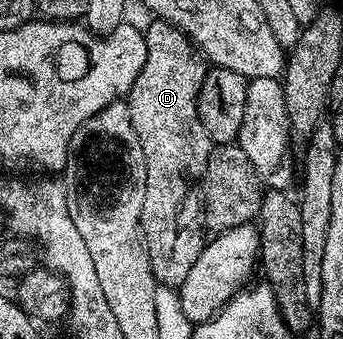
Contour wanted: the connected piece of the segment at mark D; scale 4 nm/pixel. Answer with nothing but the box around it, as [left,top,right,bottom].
[128,18,212,289]

